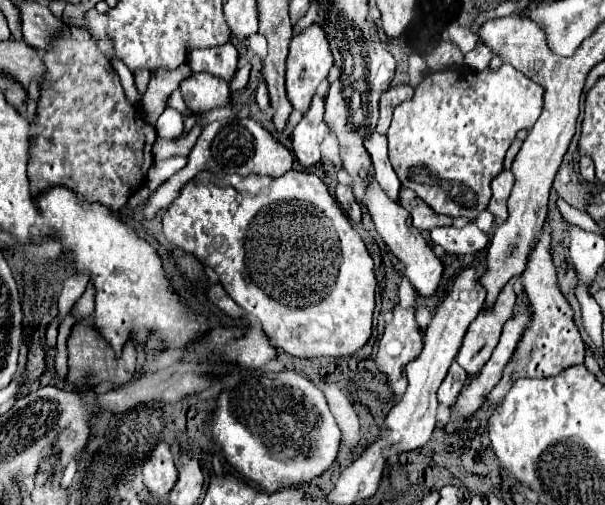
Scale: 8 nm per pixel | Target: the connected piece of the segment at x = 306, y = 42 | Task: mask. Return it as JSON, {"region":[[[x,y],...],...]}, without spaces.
{"region":[[[313,24],[305,32],[301,32],[299,36],[291,38],[289,56],[287,56],[287,74],[285,74],[287,82],[285,84],[287,84],[287,96],[293,104],[293,108],[297,108],[301,112],[305,112],[305,108],[309,108],[309,100],[317,92],[321,80],[329,74],[331,64],[333,64],[333,54],[331,54],[329,38],[319,24]]]}

